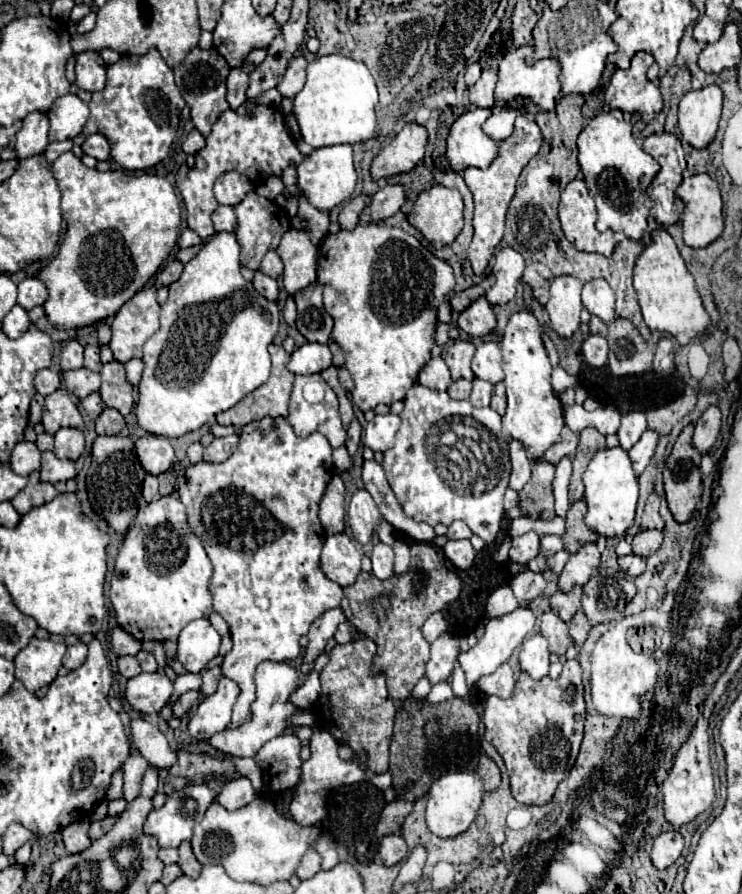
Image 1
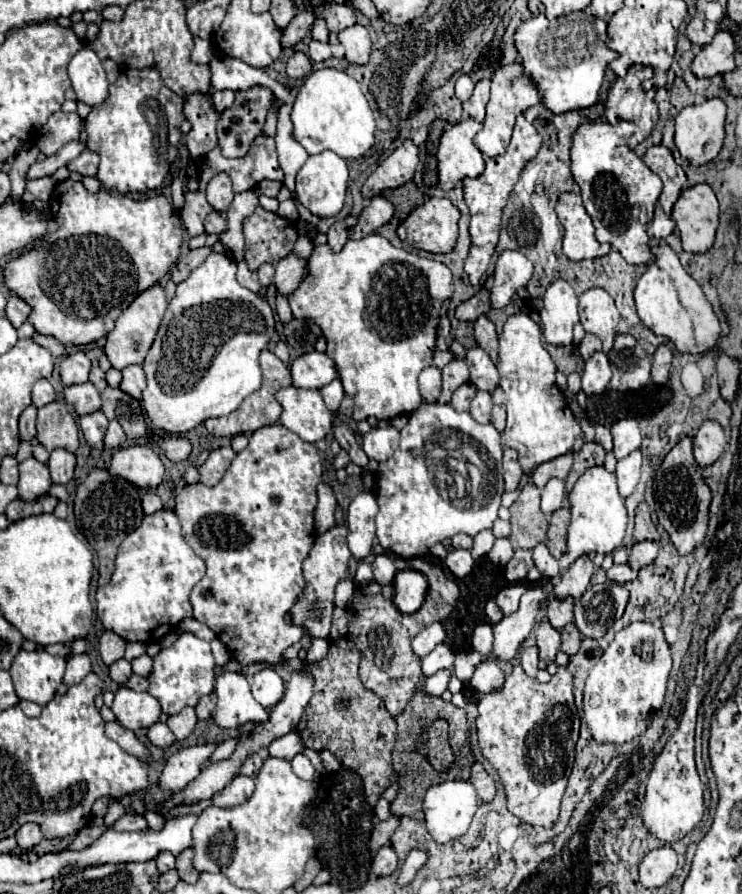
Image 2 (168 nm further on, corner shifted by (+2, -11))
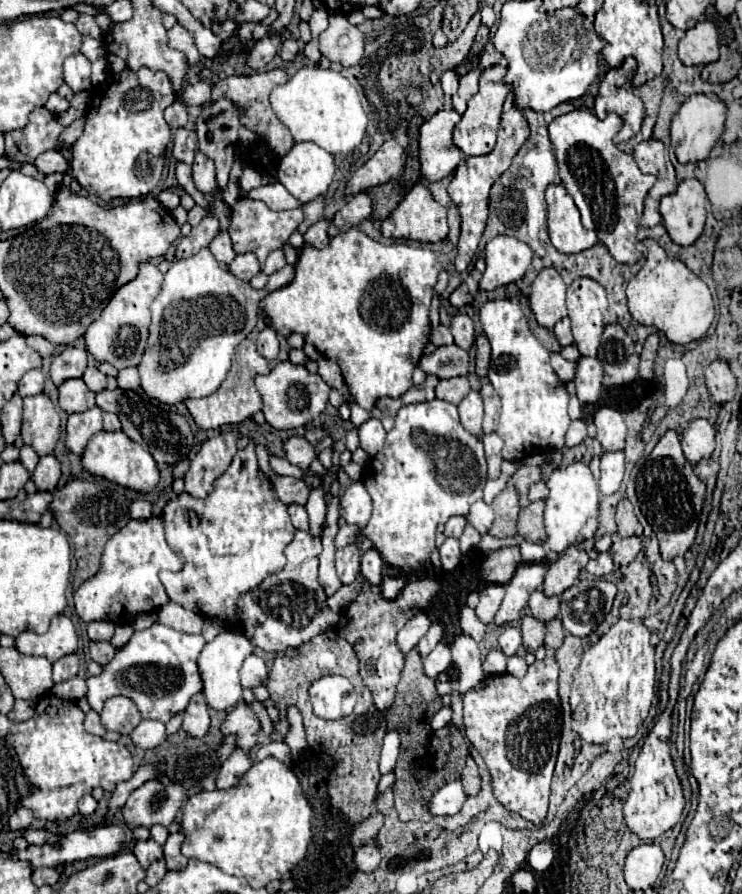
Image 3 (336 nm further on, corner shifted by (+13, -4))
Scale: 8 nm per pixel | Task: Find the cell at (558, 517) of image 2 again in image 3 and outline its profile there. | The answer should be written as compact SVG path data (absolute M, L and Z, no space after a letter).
M543 500L531 502L529 506L521 508L519 520L517 520L517 532L527 542L545 542L547 534L543 530Z

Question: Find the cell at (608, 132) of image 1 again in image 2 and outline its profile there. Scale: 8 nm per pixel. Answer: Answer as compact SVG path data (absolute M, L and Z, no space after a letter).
M606 121L580 125L572 139L572 175L582 189L584 207L594 221L596 239L616 247L628 263L642 265L652 259L646 223L650 221L654 203L662 191L662 181L626 145L626 139L634 130L635 125L626 121L617 125Z

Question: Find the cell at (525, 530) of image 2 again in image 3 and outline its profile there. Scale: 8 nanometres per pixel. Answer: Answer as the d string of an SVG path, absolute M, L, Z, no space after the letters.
M507 486L501 494L495 496L491 502L491 508L495 512L495 522L489 528L489 534L495 538L507 538L507 536L517 536L517 516L519 516L519 498L515 494L513 486Z

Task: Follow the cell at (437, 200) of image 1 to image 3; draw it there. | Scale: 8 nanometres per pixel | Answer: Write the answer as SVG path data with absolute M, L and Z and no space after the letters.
M415 184L381 224L381 234L385 238L407 238L417 242L441 242L447 232L447 210L433 200L423 184Z

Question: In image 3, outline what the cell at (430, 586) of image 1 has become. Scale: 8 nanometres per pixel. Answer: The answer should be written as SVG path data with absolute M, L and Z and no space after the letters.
M413 578L413 580L409 580L409 584L401 590L401 594L395 600L385 600L383 596L373 594L371 584L365 582L357 600L345 612L341 612L339 630L341 630L343 638L347 638L347 642L351 642L351 646L357 652L359 664L361 664L359 674L361 674L365 686L371 690L373 702L379 710L387 710L393 704L395 688L397 688L397 682L403 672L405 656L395 646L395 634L405 626L405 622L409 618L419 614L431 602L437 588L439 586L433 578L421 578L421 580Z

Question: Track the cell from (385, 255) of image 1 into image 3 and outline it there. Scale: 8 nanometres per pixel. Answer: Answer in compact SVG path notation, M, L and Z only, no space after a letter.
M351 228L337 234L323 250L305 244L295 264L293 282L267 294L259 302L259 316L267 316L269 328L283 338L293 332L303 334L305 342L313 344L325 358L337 362L351 396L361 408L371 410L379 398L399 398L413 386L413 368L423 356L423 348L431 334L429 306L441 268L437 254L431 250L407 244L385 246L357 228Z

